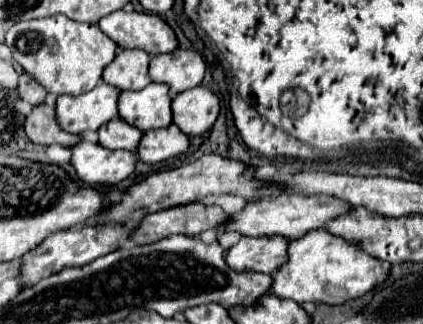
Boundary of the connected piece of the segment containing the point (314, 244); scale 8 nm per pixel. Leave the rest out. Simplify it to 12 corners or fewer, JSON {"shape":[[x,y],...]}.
{"shape":[[315,229],[293,239],[273,293],[343,305],[391,267]]}

